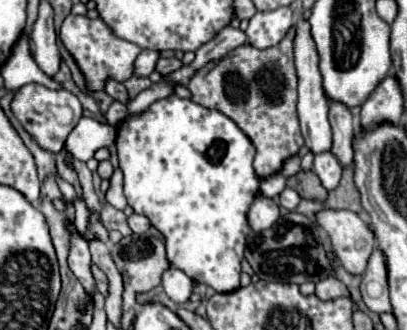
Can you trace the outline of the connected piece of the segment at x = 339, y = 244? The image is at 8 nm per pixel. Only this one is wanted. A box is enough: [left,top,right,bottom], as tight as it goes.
[317,211,375,275]

